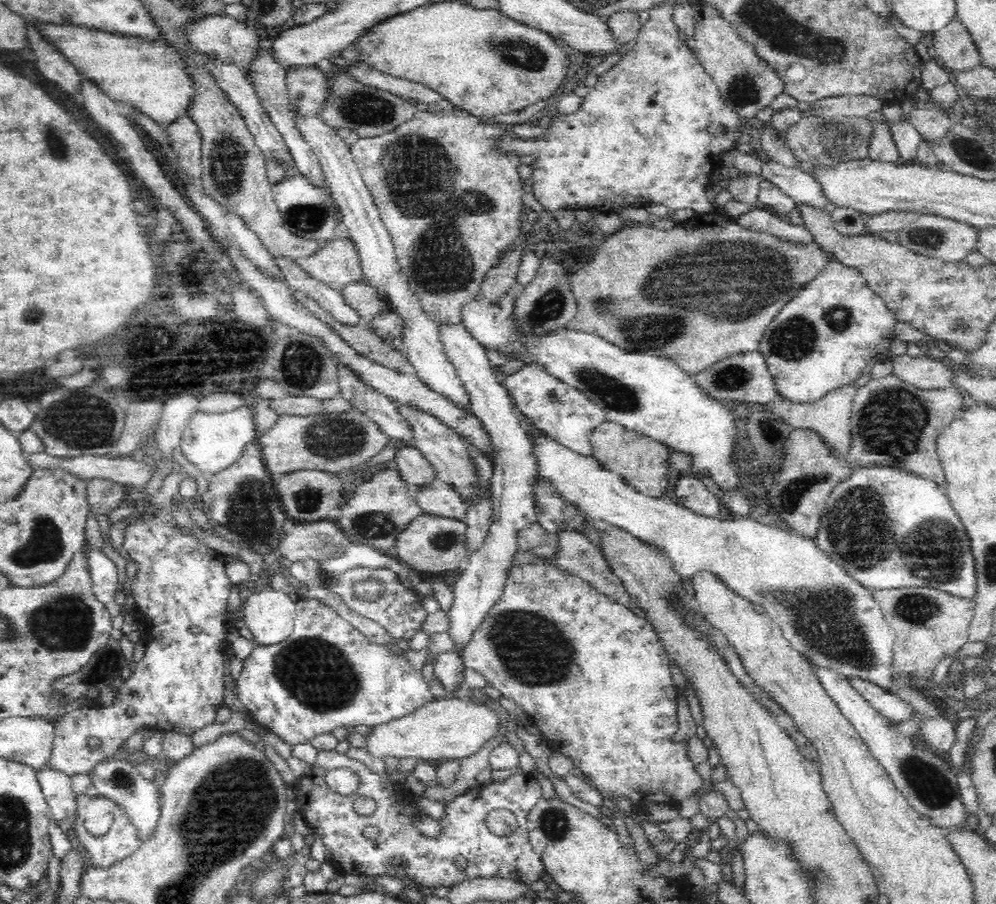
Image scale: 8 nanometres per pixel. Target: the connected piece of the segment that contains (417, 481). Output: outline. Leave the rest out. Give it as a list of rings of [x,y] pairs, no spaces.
[[[416,447],[396,449],[396,456],[392,462],[396,462],[397,471],[401,479],[407,482],[414,490],[418,486],[428,484],[435,478],[432,465]]]

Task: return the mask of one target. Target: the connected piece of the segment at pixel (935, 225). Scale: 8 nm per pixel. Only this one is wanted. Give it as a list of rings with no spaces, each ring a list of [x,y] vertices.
[[[932,214],[918,215],[909,225],[898,232],[897,243],[914,251],[916,254],[934,257],[949,263],[966,259],[966,256],[976,250],[977,229],[965,222],[958,222],[953,218],[936,216]]]

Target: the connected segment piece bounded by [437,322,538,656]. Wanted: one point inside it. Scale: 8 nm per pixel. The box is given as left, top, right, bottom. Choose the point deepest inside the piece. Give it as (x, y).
(481, 584)

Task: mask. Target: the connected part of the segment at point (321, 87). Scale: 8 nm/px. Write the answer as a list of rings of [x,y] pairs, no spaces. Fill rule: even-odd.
[[[292,65],[286,69],[286,89],[292,105],[304,115],[317,115],[328,96],[326,76],[312,65]]]

